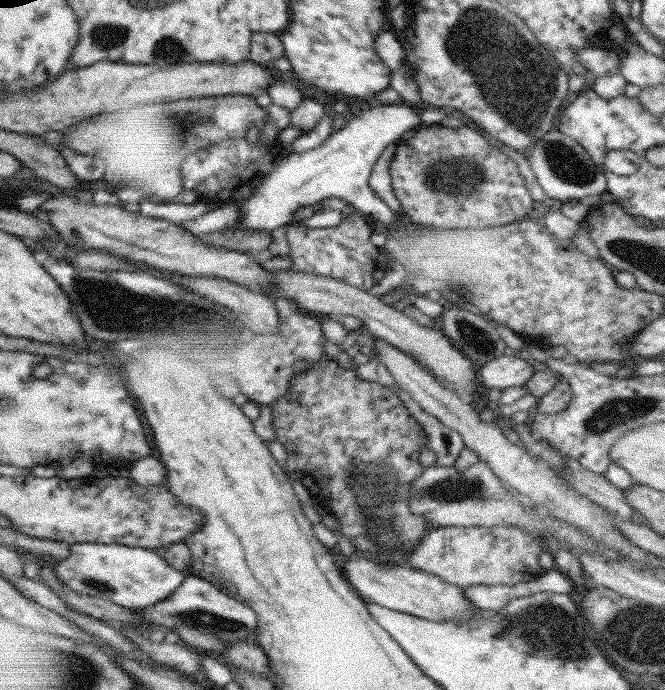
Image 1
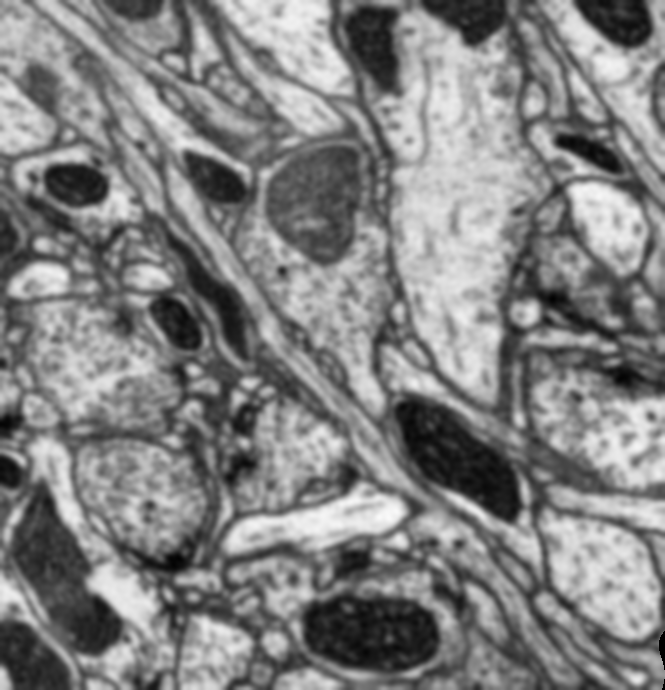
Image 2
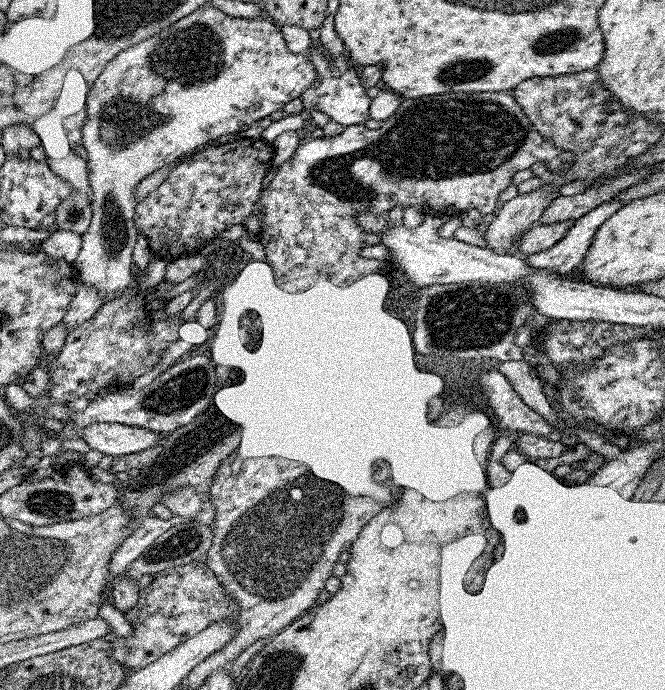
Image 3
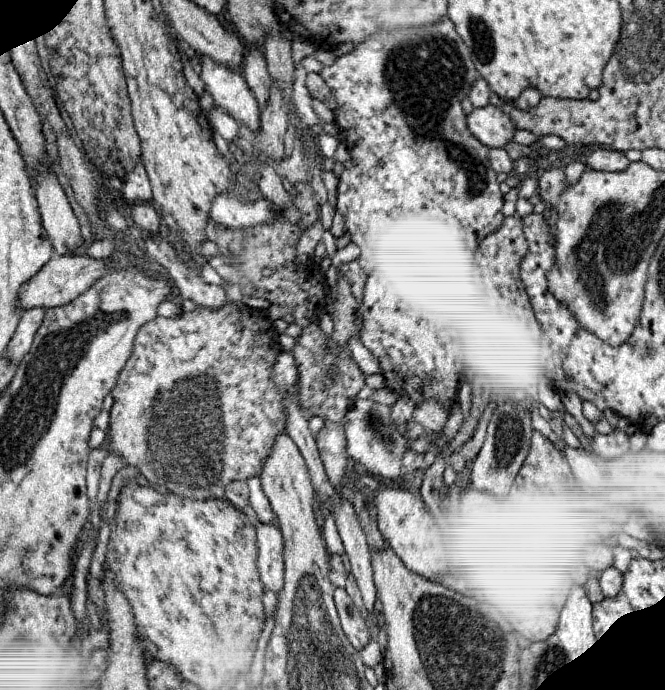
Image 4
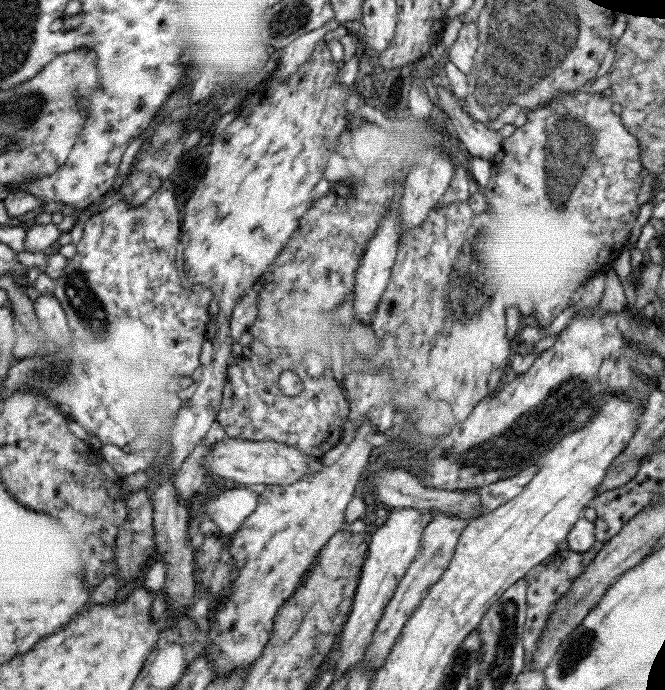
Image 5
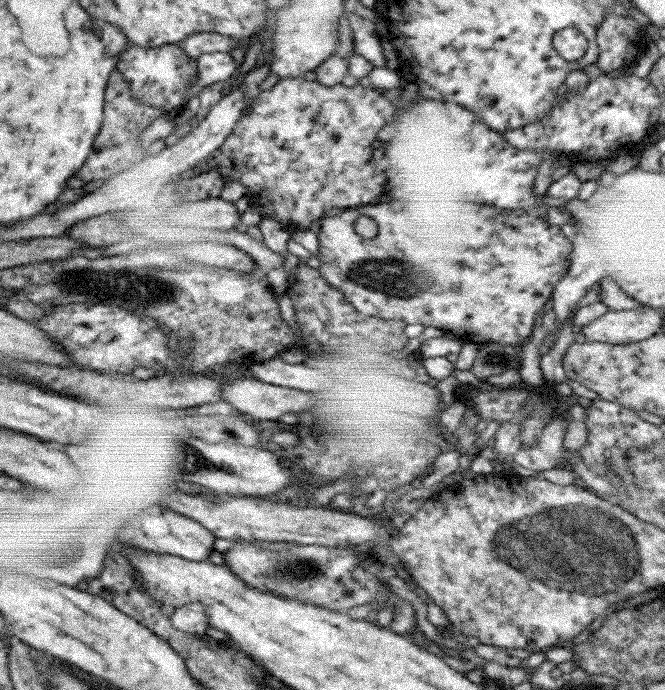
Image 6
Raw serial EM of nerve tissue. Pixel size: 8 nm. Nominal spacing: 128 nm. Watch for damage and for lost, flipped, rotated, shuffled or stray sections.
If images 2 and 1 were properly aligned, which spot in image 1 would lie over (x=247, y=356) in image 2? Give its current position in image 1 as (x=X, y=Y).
(x=404, y=319)

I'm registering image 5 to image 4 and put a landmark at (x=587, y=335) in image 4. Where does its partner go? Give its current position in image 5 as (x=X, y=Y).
(x=116, y=62)

